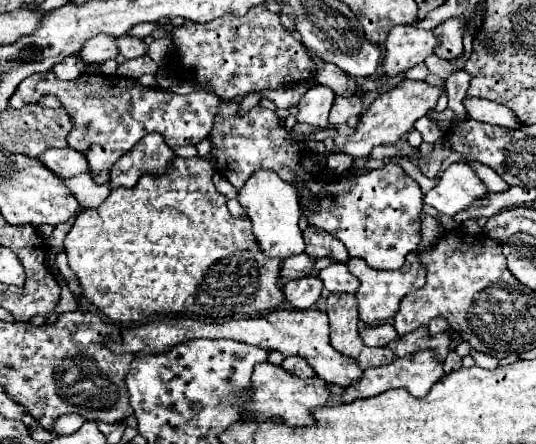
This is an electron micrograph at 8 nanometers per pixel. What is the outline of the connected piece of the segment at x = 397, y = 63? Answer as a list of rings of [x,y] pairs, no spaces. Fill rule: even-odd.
[[[394,26],[384,42],[386,54],[382,60],[382,76],[392,78],[404,74],[416,64],[424,62],[438,46],[432,30],[420,30],[416,26]]]

